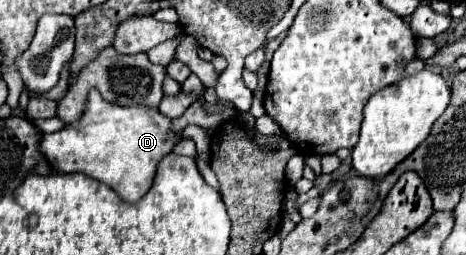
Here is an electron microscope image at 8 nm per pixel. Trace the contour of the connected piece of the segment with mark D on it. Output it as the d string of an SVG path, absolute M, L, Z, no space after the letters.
M93 89L83 117L57 133L45 133L41 153L59 173L81 171L113 187L123 201L135 203L151 189L159 161L171 153L177 141L179 133L171 129L171 119L161 115L157 107L121 107L107 103L101 93Z

